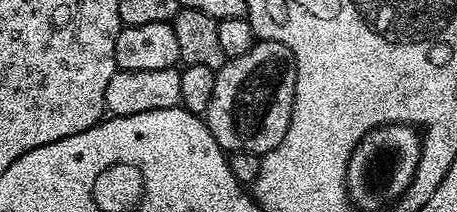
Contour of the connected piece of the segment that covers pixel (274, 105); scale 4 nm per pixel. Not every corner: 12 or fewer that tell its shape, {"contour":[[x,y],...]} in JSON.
{"contour":[[259,40],[215,73],[205,113],[223,151],[285,138],[295,56]]}

